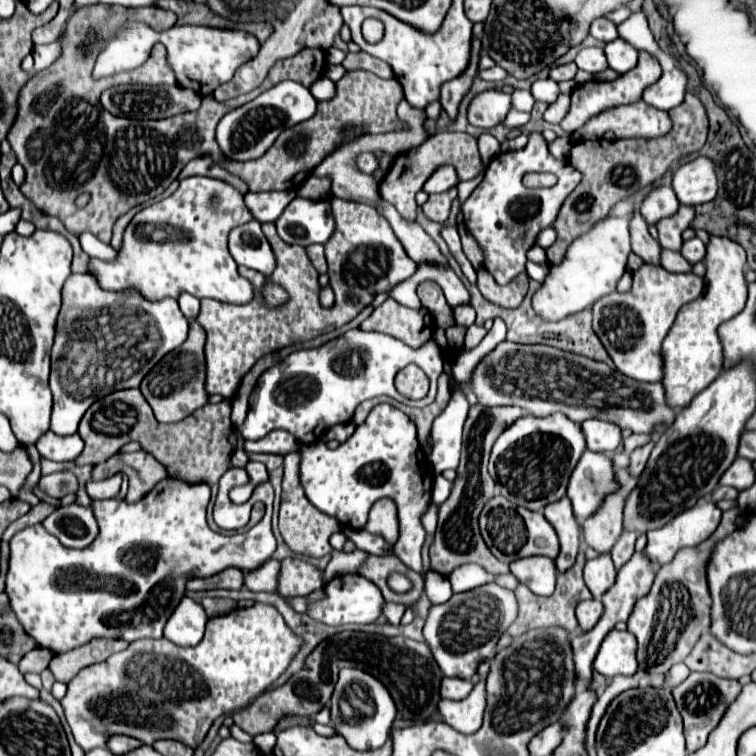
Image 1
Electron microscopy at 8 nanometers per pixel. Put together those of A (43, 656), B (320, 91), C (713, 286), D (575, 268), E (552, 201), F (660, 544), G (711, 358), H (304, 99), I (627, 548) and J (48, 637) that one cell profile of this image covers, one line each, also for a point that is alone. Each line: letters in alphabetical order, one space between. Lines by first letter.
A
B
C G
D
E
F
H
I
J

